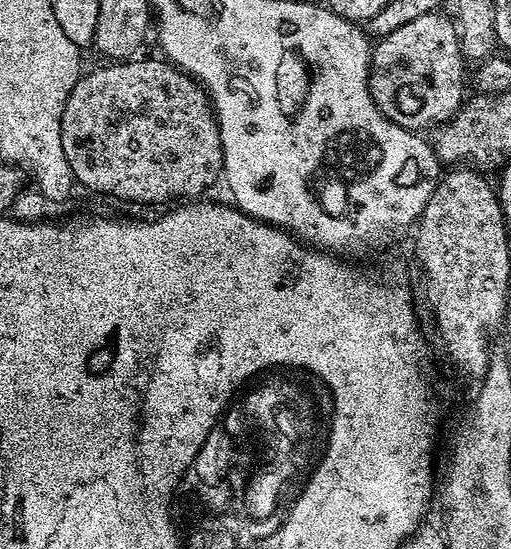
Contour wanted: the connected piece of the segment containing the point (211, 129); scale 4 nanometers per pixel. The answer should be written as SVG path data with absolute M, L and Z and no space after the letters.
M130 58L124 62L106 63L106 68L97 68L94 72L86 71L71 90L67 102L63 106L61 119L61 141L63 154L67 154L67 166L71 166L74 181L93 192L106 192L109 196L118 196L121 200L130 200L133 204L161 204L164 200L181 198L197 198L212 186L216 180L222 179L225 171L225 155L221 145L221 131L217 125L217 117L210 101L208 92L201 87L187 72L181 71L176 64L170 64L164 58L158 60L141 60Z

